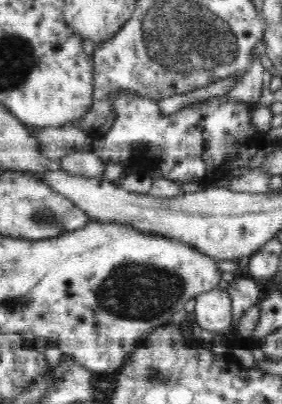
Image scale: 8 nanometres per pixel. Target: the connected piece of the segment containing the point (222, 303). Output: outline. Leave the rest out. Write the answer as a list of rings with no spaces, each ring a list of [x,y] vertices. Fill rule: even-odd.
[[[220,287],[195,297],[194,319],[201,329],[216,333],[231,330],[233,313],[229,293]]]

